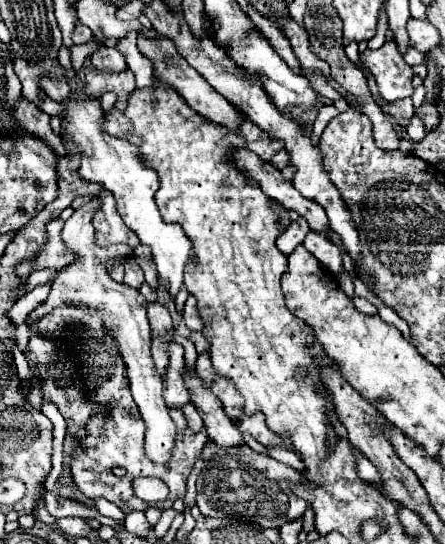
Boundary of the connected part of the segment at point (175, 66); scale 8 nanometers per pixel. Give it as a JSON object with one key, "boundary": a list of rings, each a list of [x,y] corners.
{"boundary":[[[140,33],[138,35],[138,49],[142,51],[142,55],[146,55],[152,61],[154,75],[160,81],[164,81],[166,85],[174,87],[196,113],[200,113],[202,117],[206,117],[206,119],[210,119],[210,121],[214,121],[218,125],[224,125],[228,129],[238,129],[240,127],[242,117],[238,115],[238,111],[234,109],[234,105],[230,105],[220,93],[216,93],[216,89],[212,89],[208,85],[208,81],[204,81],[204,77],[200,77],[200,73],[196,69],[192,69],[188,65],[188,61],[184,61],[184,57],[180,57],[180,53],[176,51],[176,47],[174,47],[174,43],[170,39],[166,39],[166,37],[148,39],[148,37],[144,37]]]}

